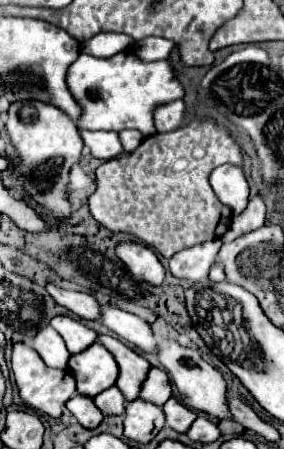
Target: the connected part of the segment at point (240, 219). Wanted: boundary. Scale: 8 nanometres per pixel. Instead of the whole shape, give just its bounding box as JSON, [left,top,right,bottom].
[222,194,266,242]

